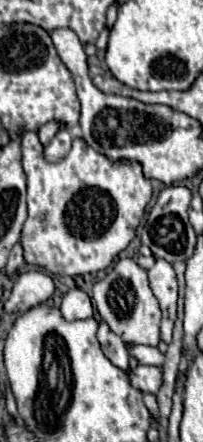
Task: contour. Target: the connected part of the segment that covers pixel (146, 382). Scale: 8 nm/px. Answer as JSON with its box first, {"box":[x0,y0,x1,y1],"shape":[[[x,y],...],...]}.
{"box":[130,366,162,394],"shape":[[[138,366],[130,372],[130,384],[142,392],[156,394],[162,386],[162,368],[158,366]]]}

